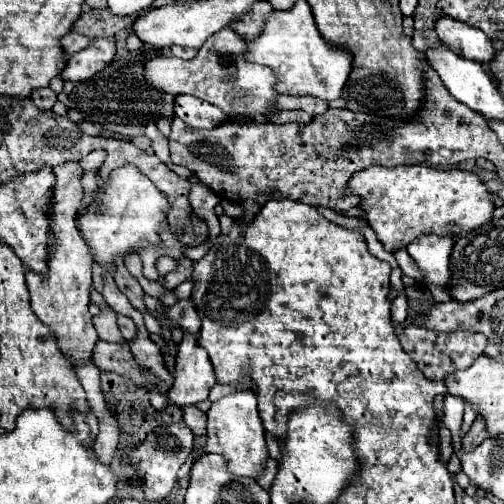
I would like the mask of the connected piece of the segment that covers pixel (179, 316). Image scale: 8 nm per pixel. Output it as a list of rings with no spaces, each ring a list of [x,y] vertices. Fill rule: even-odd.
[[[186,298],[186,300],[178,300],[170,310],[168,310],[170,318],[174,320],[174,324],[182,326],[184,332],[192,332],[196,334],[200,330],[200,316],[196,312],[194,300]]]

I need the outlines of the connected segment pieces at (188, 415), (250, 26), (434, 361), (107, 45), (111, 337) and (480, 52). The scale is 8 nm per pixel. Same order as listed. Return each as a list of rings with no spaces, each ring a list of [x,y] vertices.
[[[186,406],[182,408],[182,414],[184,414],[184,422],[192,428],[196,436],[206,434],[206,414],[202,410],[198,410],[196,406]]]
[[[260,2],[256,4],[256,8],[252,8],[248,16],[244,16],[244,20],[236,20],[236,24],[232,24],[232,30],[240,32],[240,36],[244,36],[246,40],[254,40],[264,30],[264,24],[270,12],[272,12],[272,4]]]
[[[408,324],[406,328],[402,328],[402,334],[398,338],[404,352],[416,362],[418,370],[428,380],[444,380],[448,374],[468,368],[476,358],[484,354],[484,348],[488,344],[488,338],[482,336],[480,332],[470,332],[464,328],[458,328],[454,332],[432,332],[414,324]]]
[[[96,36],[90,46],[72,54],[62,70],[64,80],[86,80],[92,78],[104,64],[108,64],[116,54],[116,42],[110,36]]]
[[[93,286],[90,288],[90,302],[97,304],[101,308],[100,314],[94,316],[94,328],[98,332],[98,338],[106,340],[110,344],[128,344],[122,338],[122,334],[120,334],[120,330],[116,326],[116,314],[108,308],[102,295]]]
[[[440,16],[440,20],[436,20],[436,32],[440,40],[452,48],[452,52],[478,64],[490,64],[496,56],[492,40],[480,32],[480,28],[468,26],[448,16]]]

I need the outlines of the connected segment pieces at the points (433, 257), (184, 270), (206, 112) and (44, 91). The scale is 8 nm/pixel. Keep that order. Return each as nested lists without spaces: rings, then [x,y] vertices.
[[[434,232],[422,234],[418,240],[406,246],[408,254],[420,268],[426,284],[434,284],[442,290],[450,288],[450,254],[456,244],[456,234],[438,236]]]
[[[180,258],[178,268],[166,276],[166,288],[174,290],[178,284],[188,280],[192,276],[192,260],[190,258]]]
[[[188,94],[176,96],[174,112],[188,126],[198,128],[198,130],[214,128],[214,126],[218,126],[218,124],[222,124],[226,120],[226,114],[220,112],[216,106],[212,106],[212,104],[204,102],[204,100],[198,100],[196,96],[188,96]]]
[[[38,88],[32,92],[32,100],[40,110],[50,110],[56,102],[56,92],[52,88]]]

